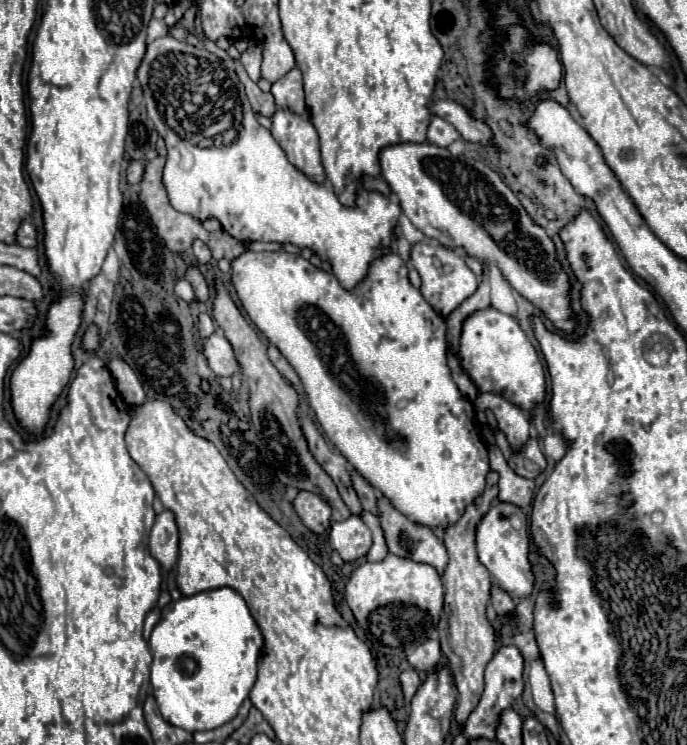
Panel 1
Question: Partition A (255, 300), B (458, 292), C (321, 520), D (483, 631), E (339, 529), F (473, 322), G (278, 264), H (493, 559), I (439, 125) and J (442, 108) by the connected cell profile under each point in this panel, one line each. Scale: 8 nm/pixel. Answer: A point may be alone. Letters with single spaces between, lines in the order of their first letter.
A G
B
C
D
E
F
H
I
J

